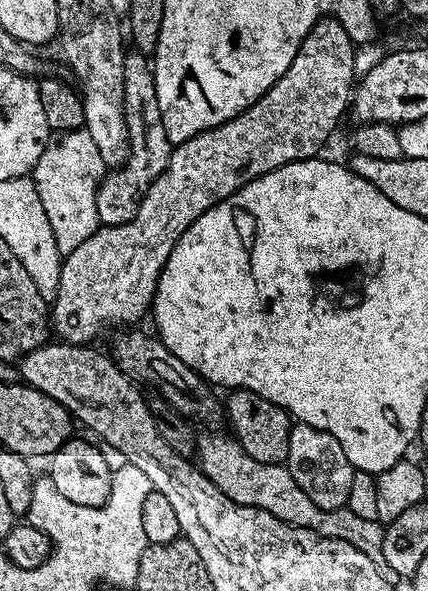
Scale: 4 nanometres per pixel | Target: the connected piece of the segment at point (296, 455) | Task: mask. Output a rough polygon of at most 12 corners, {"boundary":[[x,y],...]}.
{"boundary":[[292,425],[285,465],[320,509],[346,507],[356,469],[329,432]]}

